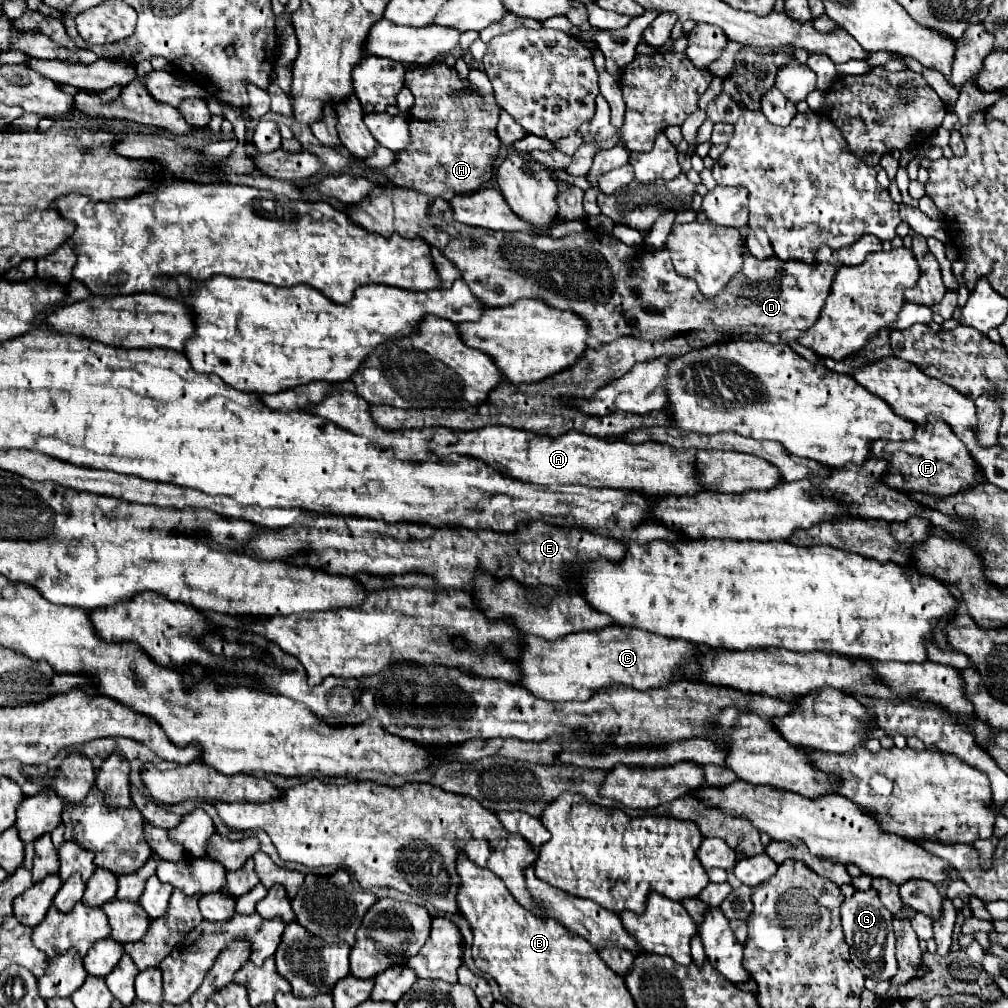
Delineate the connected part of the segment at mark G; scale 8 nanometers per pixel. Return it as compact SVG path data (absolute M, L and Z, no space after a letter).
M857 890L841 906L841 924L843 924L845 940L851 948L851 960L855 966L861 968L865 978L891 980L897 974L895 936L893 936L891 920L893 914L879 902L879 894L875 894L875 890L867 890L867 892Z

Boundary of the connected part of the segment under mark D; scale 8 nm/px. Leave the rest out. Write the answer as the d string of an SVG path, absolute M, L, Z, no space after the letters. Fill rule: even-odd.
M381 186L379 190L371 190L371 198L365 198L359 206L349 206L345 210L349 218L381 236L391 236L393 232L415 238L421 236L427 244L437 246L463 274L463 280L483 302L483 306L509 306L519 298L539 298L545 304L571 310L581 316L587 326L589 334L593 334L601 344L609 344L611 336L637 336L641 340L665 340L681 336L695 328L713 328L719 336L725 338L747 338L747 336L761 336L769 332L785 332L785 330L807 330L817 318L819 312L829 296L829 288L833 284L833 276L839 266L853 266L865 260L869 252L883 250L881 240L875 236L863 236L855 246L831 250L829 246L821 246L815 252L815 262L807 266L805 262L783 262L777 256L767 260L757 260L749 252L745 252L743 270L739 278L731 280L731 286L717 294L715 298L703 298L697 283L689 278L675 274L669 260L669 250L649 252L643 248L631 248L613 238L611 234L603 234L593 228L585 228L579 234L569 234L563 238L551 238L547 234L525 234L525 232L495 232L483 230L477 226L467 226L455 222L451 214L449 202L443 198L431 198L427 194L419 194L407 188L393 188Z

